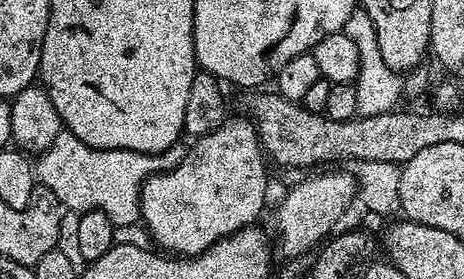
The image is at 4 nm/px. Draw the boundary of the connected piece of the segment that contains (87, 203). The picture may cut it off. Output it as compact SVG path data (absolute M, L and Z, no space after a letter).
M64 129L54 138L50 149L39 156L40 161L37 160L35 174L39 182L41 184L43 182L47 186L45 188L54 194L67 210L72 209L74 213L102 210L116 227L122 227L122 225L130 225L141 218L142 189L146 180L154 174L174 170L185 162L187 155L182 146L183 144L177 143L171 146L169 150L159 153L104 150L84 143L75 137L71 131Z

